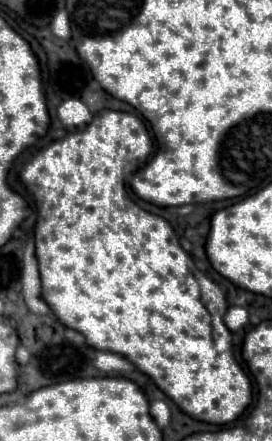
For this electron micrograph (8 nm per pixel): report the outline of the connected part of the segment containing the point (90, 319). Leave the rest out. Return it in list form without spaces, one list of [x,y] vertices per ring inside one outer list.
[[[100,111],[94,115],[92,123],[78,133],[68,133],[66,137],[54,141],[50,147],[42,149],[30,163],[24,165],[20,177],[26,183],[26,187],[34,193],[36,201],[38,201],[38,221],[36,221],[36,257],[38,257],[38,265],[40,265],[40,277],[42,277],[42,299],[50,305],[50,309],[54,311],[54,315],[70,329],[80,331],[86,339],[88,345],[98,349],[98,351],[114,351],[124,355],[128,361],[132,361],[142,373],[150,375],[152,381],[170,397],[174,399],[174,403],[188,413],[194,419],[206,421],[206,423],[214,423],[214,425],[226,425],[232,423],[250,403],[252,403],[252,383],[250,377],[244,373],[244,369],[238,365],[238,361],[234,359],[232,353],[232,333],[224,323],[224,315],[228,309],[226,297],[220,291],[220,287],[208,279],[202,271],[196,269],[192,257],[180,247],[180,241],[174,233],[174,229],[170,227],[170,223],[154,213],[144,211],[142,207],[138,207],[126,191],[126,181],[130,179],[130,175],[136,171],[136,167],[140,167],[142,163],[148,161],[152,153],[152,139],[150,133],[144,125],[144,121],[132,113],[124,113],[124,111]]]

